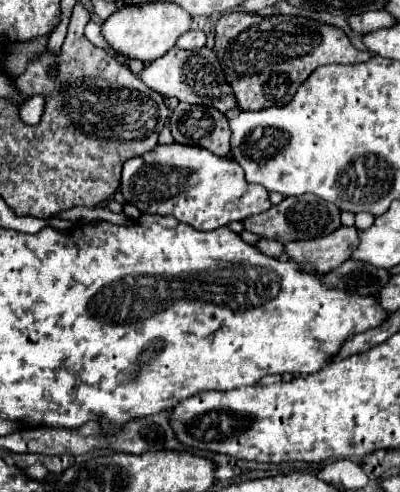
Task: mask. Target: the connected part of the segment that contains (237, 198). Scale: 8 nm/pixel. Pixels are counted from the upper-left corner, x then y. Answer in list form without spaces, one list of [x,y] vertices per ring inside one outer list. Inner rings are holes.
[[[177,142],[155,146],[151,152],[127,160],[121,176],[121,194],[143,214],[169,214],[195,230],[215,230],[231,222],[243,222],[243,218],[271,208],[269,192],[251,186],[233,158]]]

